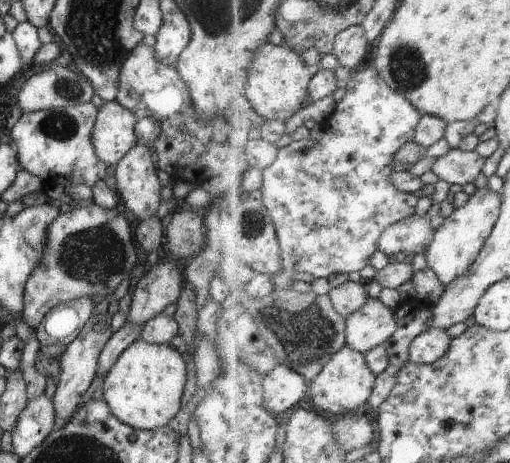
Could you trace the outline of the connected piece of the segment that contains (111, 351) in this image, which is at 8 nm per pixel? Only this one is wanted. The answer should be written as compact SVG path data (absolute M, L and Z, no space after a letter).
M125 322L124 325L111 334L105 342L103 349L99 352L96 361L97 373L104 374L113 365L117 356L133 341L139 339L142 325L133 325Z

